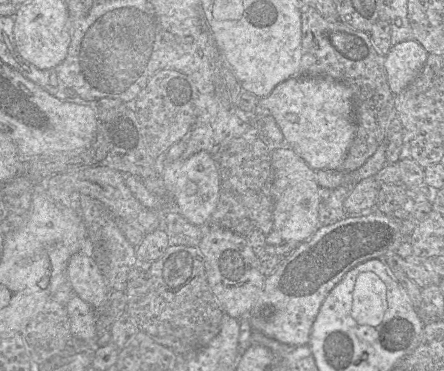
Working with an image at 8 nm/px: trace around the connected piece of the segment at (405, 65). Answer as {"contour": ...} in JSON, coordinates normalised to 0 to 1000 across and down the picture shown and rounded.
{"contour":[[[937,108],[883,124],[867,151],[874,229],[887,256],[905,248],[946,197],[964,140]]]}

